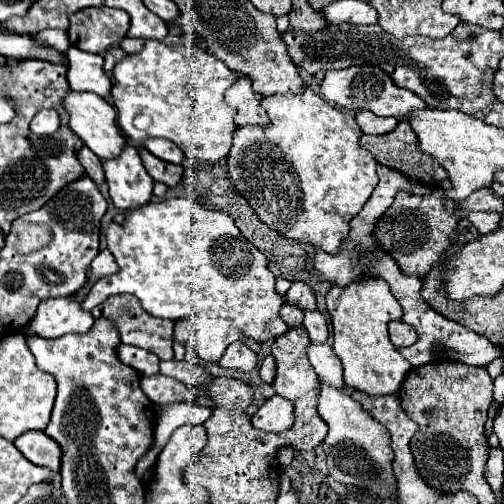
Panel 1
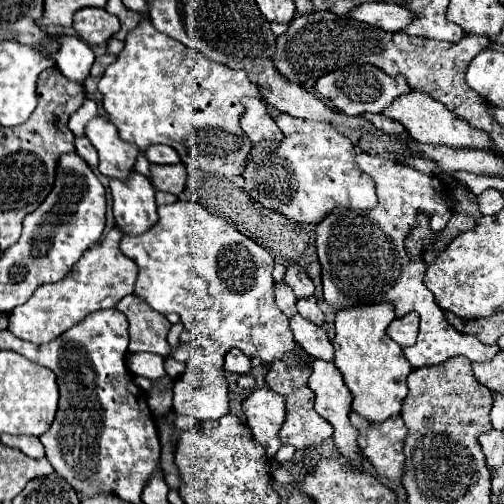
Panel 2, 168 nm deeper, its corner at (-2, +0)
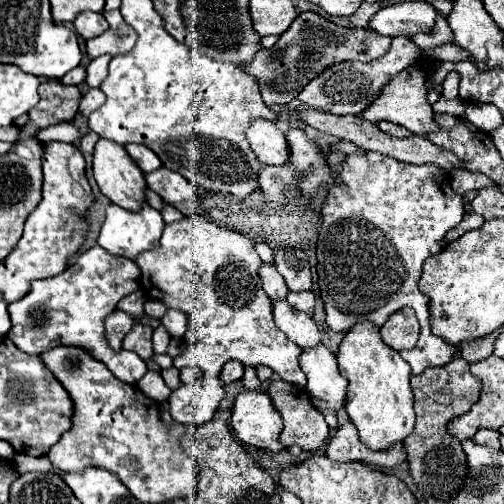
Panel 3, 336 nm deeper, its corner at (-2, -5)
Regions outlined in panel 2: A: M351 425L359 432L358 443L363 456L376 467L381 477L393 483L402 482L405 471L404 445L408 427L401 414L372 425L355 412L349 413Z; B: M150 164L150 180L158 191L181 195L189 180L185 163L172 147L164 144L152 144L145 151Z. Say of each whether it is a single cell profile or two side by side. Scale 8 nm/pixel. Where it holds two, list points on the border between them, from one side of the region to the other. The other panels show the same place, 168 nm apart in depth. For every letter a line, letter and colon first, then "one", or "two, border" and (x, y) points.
A: one
B: two, border (180, 163), (165, 164), (151, 164)

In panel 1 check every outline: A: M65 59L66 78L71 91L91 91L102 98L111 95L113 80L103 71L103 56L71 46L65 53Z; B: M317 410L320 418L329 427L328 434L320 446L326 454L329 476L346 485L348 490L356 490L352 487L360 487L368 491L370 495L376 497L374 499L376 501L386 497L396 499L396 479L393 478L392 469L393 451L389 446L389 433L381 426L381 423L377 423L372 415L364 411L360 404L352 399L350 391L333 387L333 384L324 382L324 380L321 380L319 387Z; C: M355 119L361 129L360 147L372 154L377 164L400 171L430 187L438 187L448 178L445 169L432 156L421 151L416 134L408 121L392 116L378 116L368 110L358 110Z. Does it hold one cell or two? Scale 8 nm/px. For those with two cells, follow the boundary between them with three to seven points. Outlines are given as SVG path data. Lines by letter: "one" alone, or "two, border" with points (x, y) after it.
A: one
B: one
C: two, border (400, 119), (391, 130), (385, 133), (361, 133)

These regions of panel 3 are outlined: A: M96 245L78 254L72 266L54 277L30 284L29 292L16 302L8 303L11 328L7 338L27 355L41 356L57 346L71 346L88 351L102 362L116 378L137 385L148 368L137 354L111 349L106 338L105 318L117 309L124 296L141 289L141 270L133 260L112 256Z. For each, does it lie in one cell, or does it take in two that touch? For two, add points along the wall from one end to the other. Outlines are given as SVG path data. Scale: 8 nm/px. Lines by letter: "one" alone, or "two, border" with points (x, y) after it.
A: one

